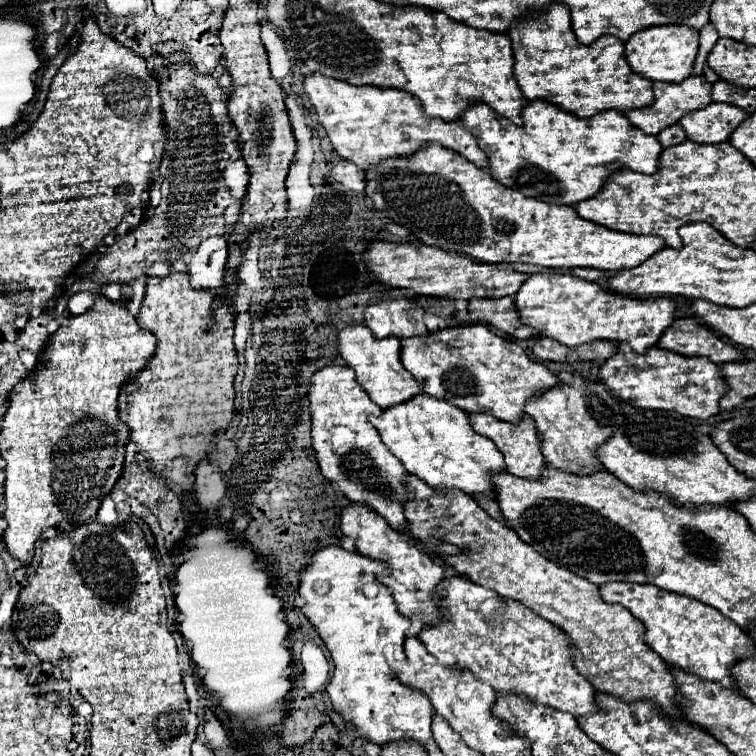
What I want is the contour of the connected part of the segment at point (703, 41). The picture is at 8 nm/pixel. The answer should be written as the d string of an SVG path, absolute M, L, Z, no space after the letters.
M709 23L699 32L700 45L694 64L694 75L701 75L703 73L703 68L706 65L707 56L719 38L719 35L715 28L711 27L713 26Z

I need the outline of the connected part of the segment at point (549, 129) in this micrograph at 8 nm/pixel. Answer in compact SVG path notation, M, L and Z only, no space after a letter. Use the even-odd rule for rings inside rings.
M532 100L522 108L522 120L524 124L516 126L482 102L470 104L460 116L460 122L486 152L492 178L524 196L548 204L574 206L594 196L594 192L602 188L606 176L618 168L630 168L642 174L654 174L658 168L658 154L662 152L658 138L638 128L634 130L628 118L618 110L598 112L582 120L570 112L562 112L556 104Z

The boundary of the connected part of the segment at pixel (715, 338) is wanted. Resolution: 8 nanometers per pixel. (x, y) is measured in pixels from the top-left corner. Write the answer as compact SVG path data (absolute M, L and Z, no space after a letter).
M676 318L656 342L658 348L682 356L706 356L716 364L738 360L738 350L696 318Z

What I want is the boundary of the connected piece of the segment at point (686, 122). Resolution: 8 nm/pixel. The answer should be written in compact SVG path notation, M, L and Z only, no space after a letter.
M710 102L706 108L682 116L680 126L684 128L688 140L700 144L716 144L716 142L726 142L732 130L746 116L748 114L734 104Z

